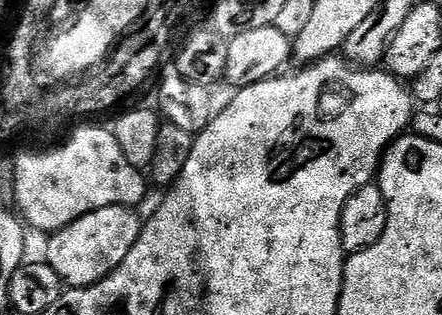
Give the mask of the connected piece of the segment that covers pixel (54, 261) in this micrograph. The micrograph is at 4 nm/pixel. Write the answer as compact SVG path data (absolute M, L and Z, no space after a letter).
M132 206L104 207L87 213L67 225L62 231L52 232L47 243L47 262L70 288L92 287L108 277L131 253L135 241L141 236L142 216L137 216Z

